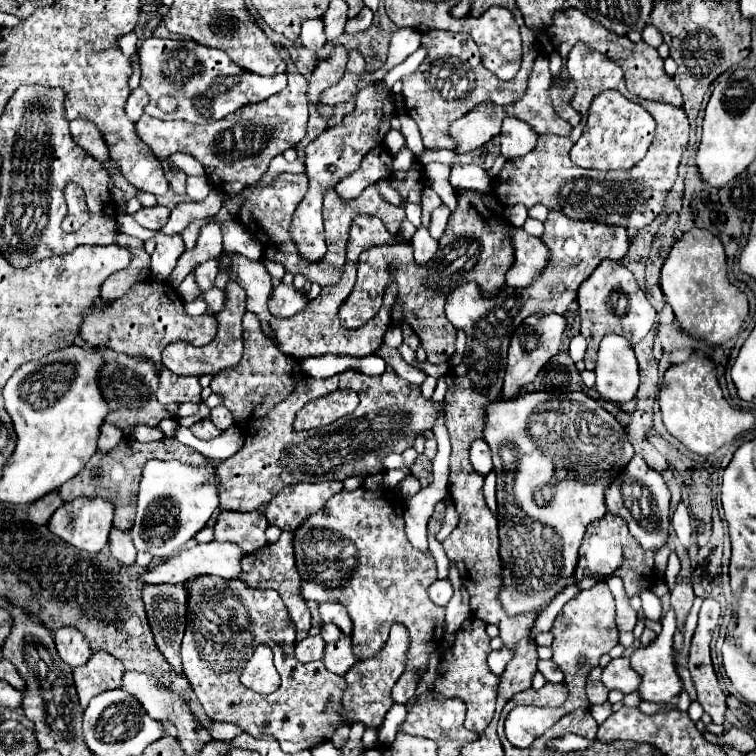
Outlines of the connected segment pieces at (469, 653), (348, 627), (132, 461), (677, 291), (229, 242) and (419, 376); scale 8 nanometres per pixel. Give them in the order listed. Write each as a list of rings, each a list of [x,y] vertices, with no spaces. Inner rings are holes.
[[[468,617],[462,627],[456,631],[456,643],[454,647],[444,655],[444,659],[438,665],[438,677],[434,683],[434,691],[444,697],[458,697],[466,703],[466,729],[482,733],[494,715],[494,701],[496,701],[496,689],[500,677],[496,677],[486,663],[486,657],[490,653],[490,637],[486,635],[484,621],[478,617]]]
[[[318,603],[318,609],[320,609],[320,619],[322,623],[334,623],[342,629],[344,635],[350,635],[352,631],[352,621],[348,617],[348,611],[344,609],[344,605],[338,605],[338,603]]]
[[[124,439],[116,449],[112,449],[106,455],[102,455],[98,451],[88,461],[88,465],[76,477],[72,477],[72,481],[64,483],[58,489],[58,495],[64,501],[74,501],[78,497],[104,497],[104,499],[112,501],[112,505],[116,509],[114,525],[122,531],[128,531],[134,525],[134,515],[136,515],[136,489],[138,489],[138,483],[140,483],[140,469],[144,469],[148,459],[164,459],[164,461],[176,459],[176,461],[188,463],[188,465],[216,465],[212,459],[206,459],[204,455],[200,455],[198,451],[194,451],[188,445],[182,445],[176,439],[162,439],[162,441],[152,441],[152,443],[140,443],[140,441]],[[90,469],[98,469],[100,477],[92,477]]]
[[[694,227],[674,243],[666,263],[662,265],[660,287],[666,303],[674,309],[676,321],[686,329],[686,333],[706,339],[712,345],[724,345],[732,339],[750,311],[748,295],[728,279],[722,241],[706,229]]]
[[[222,221],[220,223],[223,232],[223,247],[227,253],[240,253],[250,260],[260,260],[262,257],[262,249],[260,249],[260,241],[256,241],[252,237],[252,233],[248,231],[241,223],[230,221]]]
[[[382,345],[376,353],[378,353],[400,377],[404,377],[406,381],[410,381],[410,383],[414,383],[414,385],[422,385],[422,383],[424,383],[426,373],[422,373],[422,371],[414,369],[412,365],[408,365],[408,363],[400,357],[398,349],[392,349],[392,347],[388,347],[388,345]]]

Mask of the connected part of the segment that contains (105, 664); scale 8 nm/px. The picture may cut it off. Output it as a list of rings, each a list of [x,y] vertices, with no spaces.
[[[104,651],[92,653],[86,665],[74,669],[74,685],[80,697],[80,705],[86,707],[90,699],[98,695],[98,691],[120,687],[122,675],[124,675],[122,661],[116,661],[116,657]]]

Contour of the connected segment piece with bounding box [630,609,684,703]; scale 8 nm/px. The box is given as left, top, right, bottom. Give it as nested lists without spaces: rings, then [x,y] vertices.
[[[670,609],[664,619],[662,619],[662,633],[656,637],[656,641],[648,647],[640,647],[632,653],[630,663],[632,669],[636,669],[642,677],[642,683],[638,687],[638,693],[644,701],[652,701],[652,703],[666,703],[674,697],[678,697],[682,693],[682,679],[678,675],[676,663],[674,663],[674,645],[673,636],[676,632],[676,618],[673,609]]]

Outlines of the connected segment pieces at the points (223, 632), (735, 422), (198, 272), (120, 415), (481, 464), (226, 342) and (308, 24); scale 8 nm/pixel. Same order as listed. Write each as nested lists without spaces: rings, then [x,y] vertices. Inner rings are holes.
[[[216,575],[194,577],[192,581],[184,581],[184,587],[188,589],[188,621],[182,639],[182,665],[200,705],[212,721],[234,723],[252,737],[272,735],[284,753],[298,753],[322,745],[334,735],[338,727],[348,725],[348,721],[344,721],[344,707],[340,707],[340,697],[346,689],[344,677],[330,673],[322,660],[310,663],[296,661],[296,627],[276,591],[248,589],[242,579],[236,579],[236,583],[232,583]],[[258,645],[268,645],[274,651],[274,663],[282,677],[282,685],[270,695],[258,695],[240,683],[242,669]]]
[[[696,351],[690,355],[688,361],[668,367],[658,401],[666,429],[698,455],[714,453],[724,443],[730,443],[734,437],[746,433],[754,425],[754,415],[750,411],[732,407],[724,397],[716,377],[714,361]]]
[[[206,261],[206,263],[202,263],[202,265],[198,265],[198,267],[194,269],[196,281],[198,281],[198,285],[202,287],[202,291],[214,287],[214,277],[216,277],[216,273],[218,273],[218,263],[216,263],[216,261]]]
[[[100,347],[106,365],[100,373],[100,387],[102,395],[110,405],[110,413],[106,421],[118,429],[130,429],[136,425],[146,427],[158,427],[158,423],[166,417],[174,417],[178,411],[178,405],[158,405],[156,401],[156,389],[158,389],[158,369],[154,361],[142,359],[142,357],[130,357],[122,353],[114,353],[112,349]]]
[[[476,439],[470,447],[470,461],[474,465],[474,469],[482,475],[488,475],[488,471],[492,469],[492,451],[488,449],[488,443],[482,439]]]
[[[230,281],[224,287],[224,293],[226,293],[224,309],[214,315],[216,321],[218,321],[218,333],[216,333],[212,343],[202,345],[202,347],[194,347],[194,345],[188,345],[184,341],[180,341],[180,343],[174,341],[172,345],[164,347],[162,363],[172,373],[176,373],[176,375],[196,375],[196,377],[206,375],[206,373],[214,375],[214,373],[218,373],[222,369],[234,367],[240,361],[240,357],[242,357],[242,315],[246,313],[246,293],[234,281]]]
[[[320,17],[318,19],[306,19],[302,23],[300,43],[304,43],[308,49],[320,49],[326,43],[324,27],[320,25]]]

